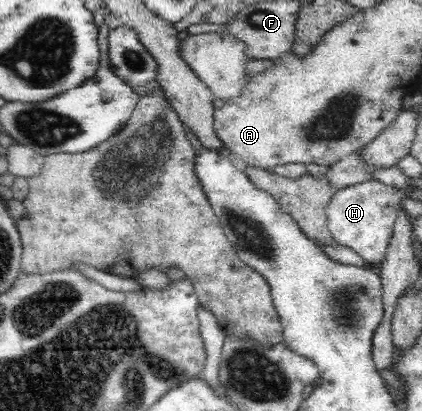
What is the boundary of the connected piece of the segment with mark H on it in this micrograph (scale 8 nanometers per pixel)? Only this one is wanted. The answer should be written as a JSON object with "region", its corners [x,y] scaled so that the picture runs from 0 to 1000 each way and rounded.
{"region":[[[886,438],[803,460],[770,513],[789,586],[848,616],[867,642],[900,640],[912,628],[931,569],[948,491],[962,479],[960,465]]]}

